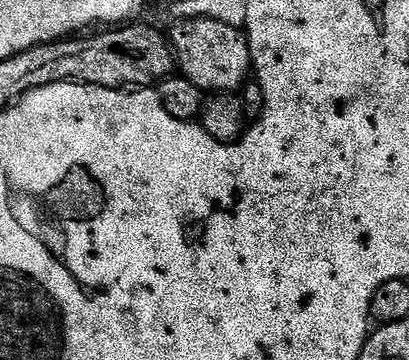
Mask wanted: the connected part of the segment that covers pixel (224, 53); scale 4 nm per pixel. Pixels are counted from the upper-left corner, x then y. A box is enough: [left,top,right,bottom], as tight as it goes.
[170,19,253,93]

